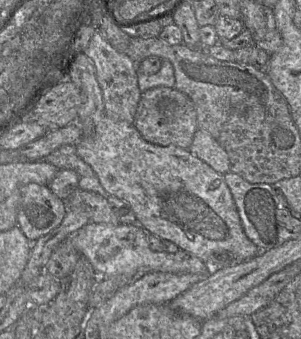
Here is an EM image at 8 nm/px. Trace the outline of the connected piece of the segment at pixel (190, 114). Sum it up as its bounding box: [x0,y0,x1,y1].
[134,87,198,149]

